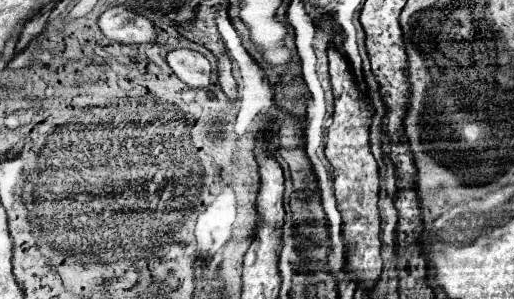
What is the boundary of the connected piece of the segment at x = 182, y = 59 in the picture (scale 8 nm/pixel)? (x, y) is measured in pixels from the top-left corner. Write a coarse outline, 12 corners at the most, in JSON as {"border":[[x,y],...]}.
{"border":[[177,48],[166,57],[190,87],[210,83],[210,63],[199,52]]}

